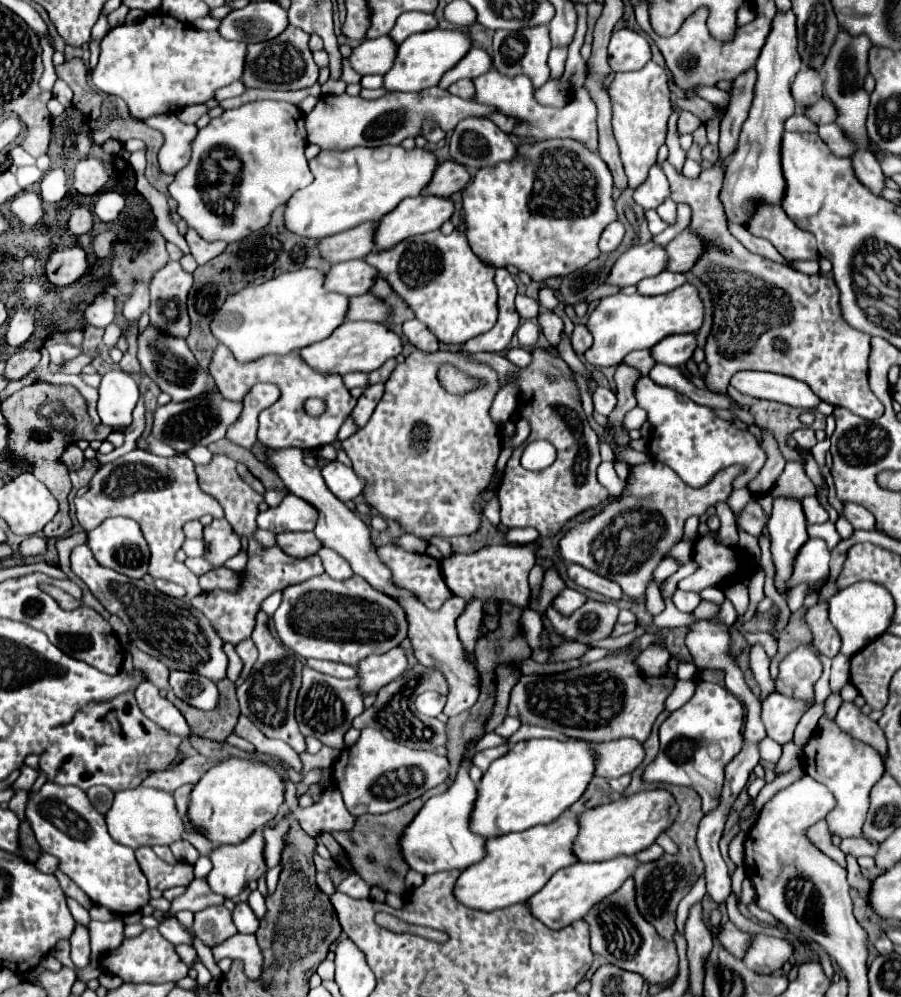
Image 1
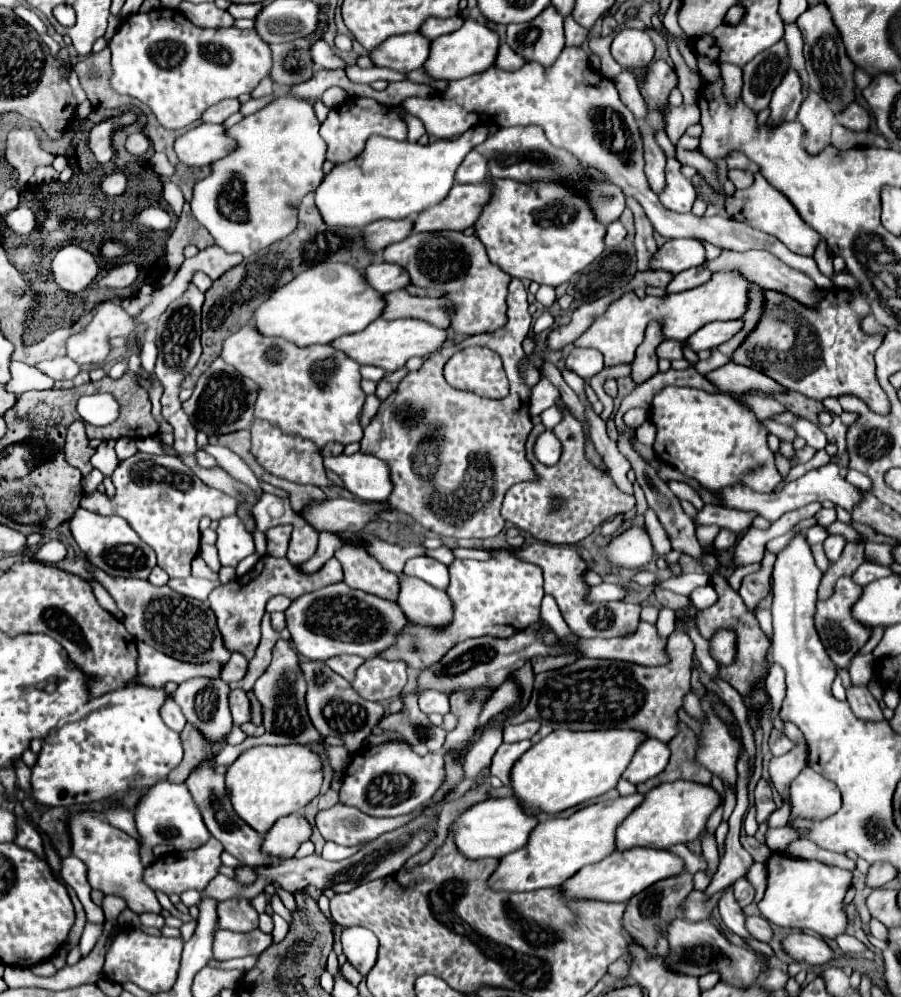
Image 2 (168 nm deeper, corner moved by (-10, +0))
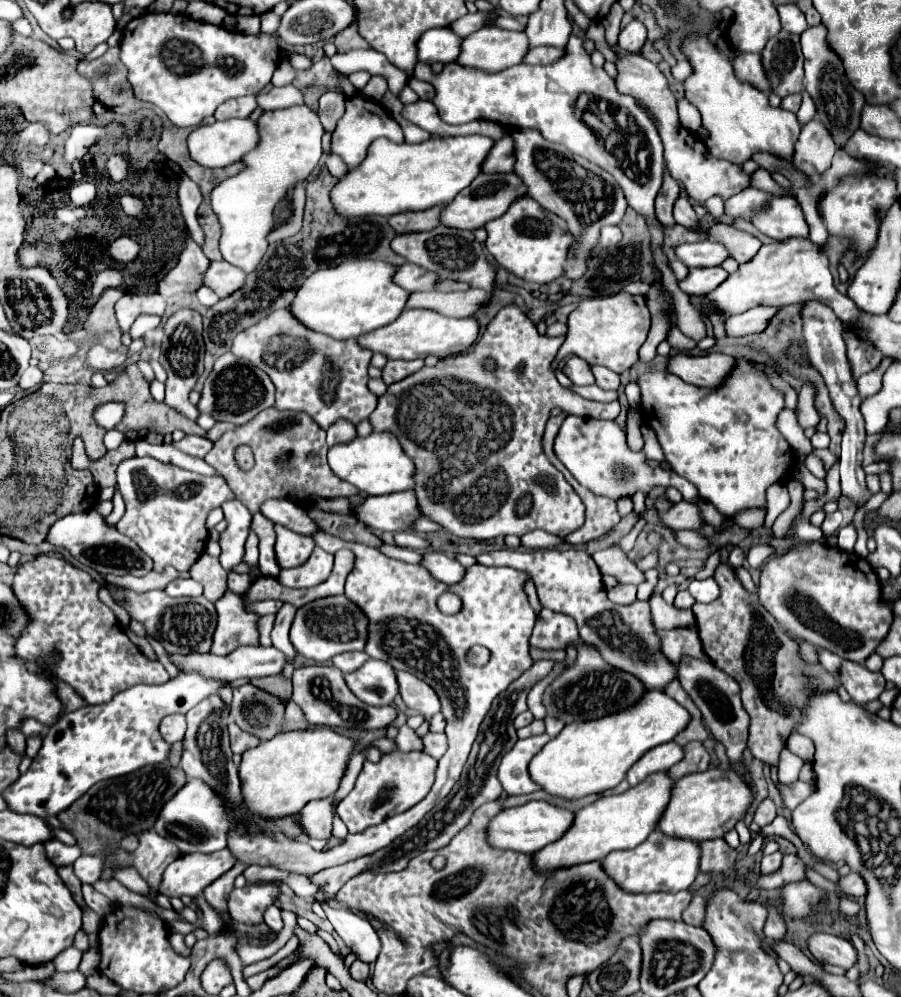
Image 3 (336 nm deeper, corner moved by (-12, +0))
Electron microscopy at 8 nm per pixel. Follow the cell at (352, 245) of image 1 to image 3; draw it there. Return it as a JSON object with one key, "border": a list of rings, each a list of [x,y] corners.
{"border":[[[430,208],[428,212],[404,212],[388,218],[388,224],[394,228],[396,234],[406,234],[406,232],[424,232],[436,228],[438,222],[438,208]]]}

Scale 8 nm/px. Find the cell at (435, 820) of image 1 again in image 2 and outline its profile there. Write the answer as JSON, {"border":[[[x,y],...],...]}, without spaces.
{"border":[[[496,798],[496,800],[484,800],[480,804],[474,804],[468,808],[452,826],[450,832],[454,832],[456,846],[460,852],[468,858],[502,858],[510,852],[516,852],[524,848],[524,844],[530,838],[530,832],[534,826],[538,826],[538,816],[526,812],[526,808],[514,800],[514,798]]]}

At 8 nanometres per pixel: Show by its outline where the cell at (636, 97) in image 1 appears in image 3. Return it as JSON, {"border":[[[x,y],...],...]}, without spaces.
{"border":[[[664,170],[664,180],[662,180],[662,188],[656,196],[656,216],[660,224],[674,224],[672,218],[672,204],[676,200],[676,196],[680,196],[680,186],[678,182],[670,176],[670,172]]]}

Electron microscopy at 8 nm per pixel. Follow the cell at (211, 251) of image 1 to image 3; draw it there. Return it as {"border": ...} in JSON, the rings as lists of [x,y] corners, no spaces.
{"border":[[[218,260],[210,262],[208,270],[202,274],[202,284],[212,288],[218,294],[218,298],[224,298],[228,296],[228,292],[236,292],[236,288],[244,284],[244,276],[244,270],[228,264],[226,260]]]}

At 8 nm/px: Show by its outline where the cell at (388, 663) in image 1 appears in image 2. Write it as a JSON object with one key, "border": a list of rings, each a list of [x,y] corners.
{"border":[[[378,656],[368,658],[356,672],[352,688],[364,700],[390,700],[396,698],[406,686],[406,664],[404,662],[388,662]]]}

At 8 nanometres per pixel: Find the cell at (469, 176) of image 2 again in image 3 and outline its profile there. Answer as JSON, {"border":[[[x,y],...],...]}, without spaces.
{"border":[[[500,138],[492,150],[488,152],[488,156],[482,162],[482,172],[484,174],[506,174],[512,172],[512,138]]]}

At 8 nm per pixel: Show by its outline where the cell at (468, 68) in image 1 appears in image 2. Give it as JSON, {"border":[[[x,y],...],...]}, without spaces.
{"border":[[[502,44],[500,46],[500,52],[498,52],[498,60],[496,60],[496,66],[502,68],[502,70],[518,70],[526,64],[526,60],[522,60],[522,56],[518,56],[508,44]]]}

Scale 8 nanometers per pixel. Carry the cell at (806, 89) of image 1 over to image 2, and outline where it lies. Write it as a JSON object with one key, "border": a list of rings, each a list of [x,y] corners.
{"border":[[[810,92],[798,112],[798,122],[804,126],[804,148],[808,154],[818,154],[830,146],[834,116],[816,92]]]}

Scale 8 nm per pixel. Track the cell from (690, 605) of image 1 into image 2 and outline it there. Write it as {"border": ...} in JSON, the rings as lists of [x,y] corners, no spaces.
{"border":[[[700,586],[700,588],[694,588],[690,598],[696,608],[708,608],[716,602],[716,590],[712,586]]]}

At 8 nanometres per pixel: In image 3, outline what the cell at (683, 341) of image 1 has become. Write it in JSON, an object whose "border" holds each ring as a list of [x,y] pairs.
{"border":[[[752,308],[744,314],[736,314],[724,320],[726,336],[748,336],[762,332],[778,308]]]}

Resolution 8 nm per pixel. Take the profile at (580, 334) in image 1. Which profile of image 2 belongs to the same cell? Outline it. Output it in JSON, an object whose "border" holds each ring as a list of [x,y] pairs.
{"border":[[[572,348],[572,352],[566,358],[566,368],[588,382],[592,376],[602,372],[602,354],[592,348]]]}

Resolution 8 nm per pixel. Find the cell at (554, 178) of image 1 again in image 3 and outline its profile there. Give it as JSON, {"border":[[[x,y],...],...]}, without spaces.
{"border":[[[520,196],[500,218],[486,222],[484,228],[488,232],[486,248],[494,262],[514,276],[536,284],[548,284],[564,276],[564,262],[568,260],[568,250],[576,238],[570,234],[562,216],[546,212],[530,196]]]}

